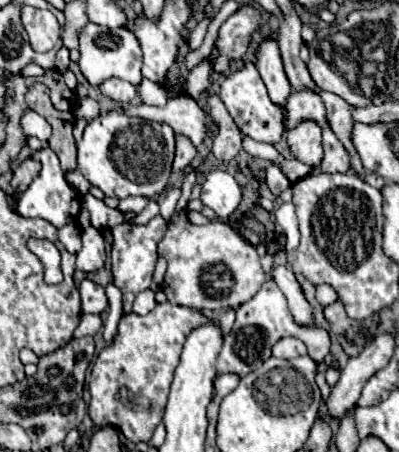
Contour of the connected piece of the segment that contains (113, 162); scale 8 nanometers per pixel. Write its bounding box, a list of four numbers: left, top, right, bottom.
[78,109,174,199]

